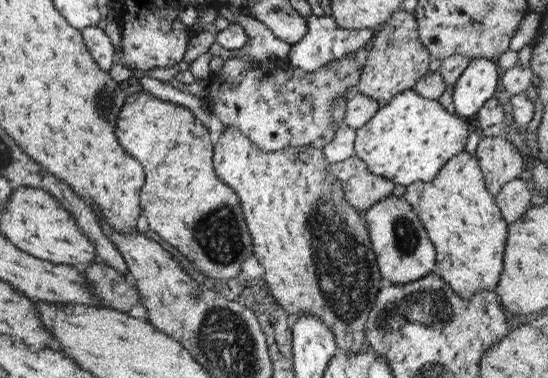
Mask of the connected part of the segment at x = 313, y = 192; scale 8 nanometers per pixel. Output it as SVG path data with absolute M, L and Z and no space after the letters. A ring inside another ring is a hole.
M226 126L213 148L212 164L214 174L238 196L254 258L264 268L263 281L274 300L287 316L312 314L324 322L335 337L338 350L360 352L364 348L368 313L377 298L382 276L367 229L360 223L359 213L344 200L340 182L326 170L328 162L322 147L288 146L262 152L236 128Z

